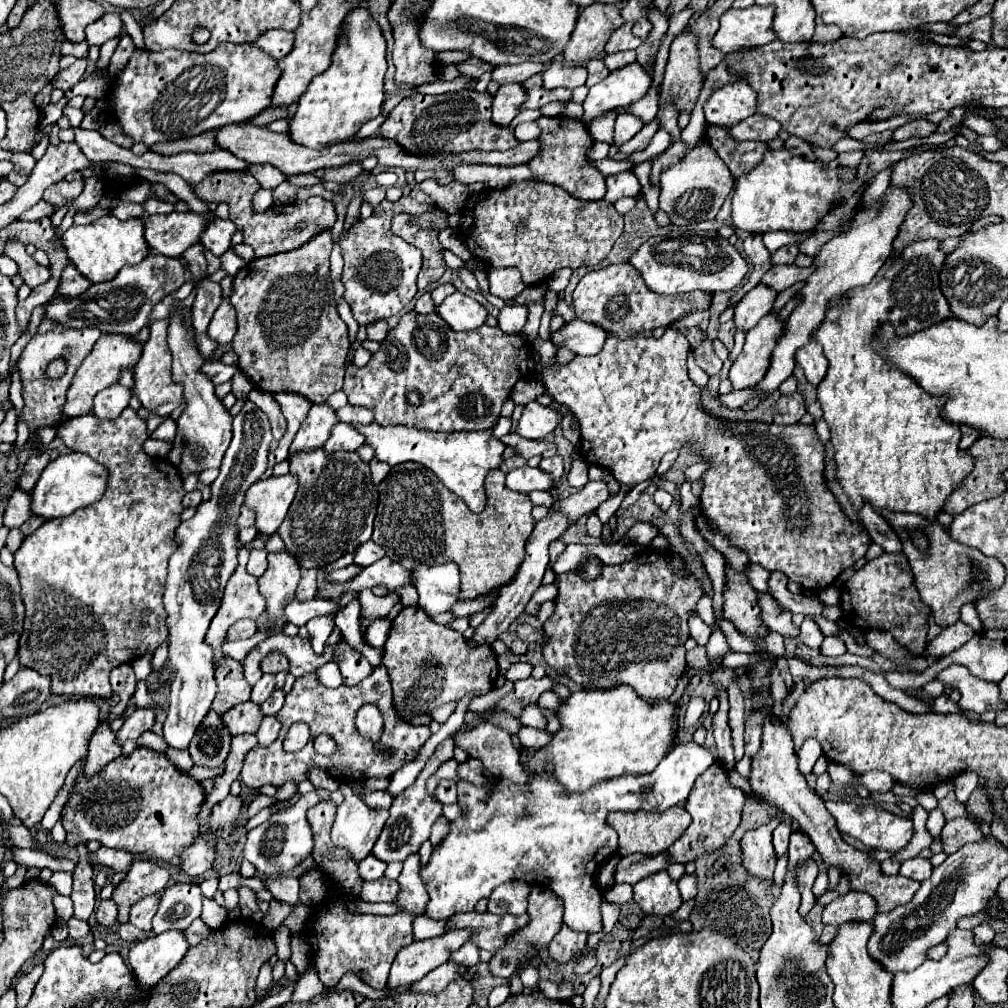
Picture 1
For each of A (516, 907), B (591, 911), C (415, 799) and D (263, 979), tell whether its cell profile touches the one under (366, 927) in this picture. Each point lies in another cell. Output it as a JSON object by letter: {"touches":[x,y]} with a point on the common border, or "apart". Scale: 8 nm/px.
{"A":"apart","B":{"touches":[425,888]},"C":{"touches":[408,855]},"D":"apart"}

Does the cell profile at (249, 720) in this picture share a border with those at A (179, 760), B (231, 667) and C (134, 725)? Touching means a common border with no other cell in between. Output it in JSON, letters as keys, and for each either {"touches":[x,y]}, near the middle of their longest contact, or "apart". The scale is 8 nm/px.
{"A":"apart","B":{"touches":[235,705]},"C":"apart"}

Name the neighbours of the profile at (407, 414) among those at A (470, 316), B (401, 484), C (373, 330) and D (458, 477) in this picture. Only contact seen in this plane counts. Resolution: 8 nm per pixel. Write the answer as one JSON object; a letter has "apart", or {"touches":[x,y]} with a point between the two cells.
{"A":{"touches":[456,329]},"B":"apart","C":{"touches":[385,335]},"D":{"touches":[430,430]}}

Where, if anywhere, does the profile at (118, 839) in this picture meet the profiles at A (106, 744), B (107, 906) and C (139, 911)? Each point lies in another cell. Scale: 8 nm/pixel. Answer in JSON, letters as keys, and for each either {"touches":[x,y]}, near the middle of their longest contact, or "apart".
{"A":{"touches":[98,771]},"B":"apart","C":"apart"}

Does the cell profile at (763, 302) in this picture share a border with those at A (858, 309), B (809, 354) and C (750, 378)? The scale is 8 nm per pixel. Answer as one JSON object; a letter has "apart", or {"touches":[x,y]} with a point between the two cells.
{"A":"apart","B":"apart","C":{"touches":[759,320]}}

